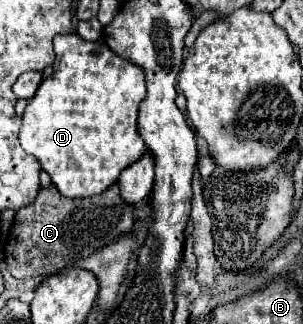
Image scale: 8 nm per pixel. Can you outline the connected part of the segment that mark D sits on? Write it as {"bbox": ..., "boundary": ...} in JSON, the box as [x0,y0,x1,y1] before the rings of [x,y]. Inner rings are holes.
{"bbox":[19,32,145,198],"boundary":[[[77,32],[55,36],[53,48],[55,72],[41,82],[35,96],[27,102],[19,142],[29,156],[39,160],[57,190],[67,198],[95,196],[117,182],[121,170],[145,152],[145,142],[137,128],[137,108],[145,98],[145,72],[137,64],[117,56],[107,44],[87,42]]]}

